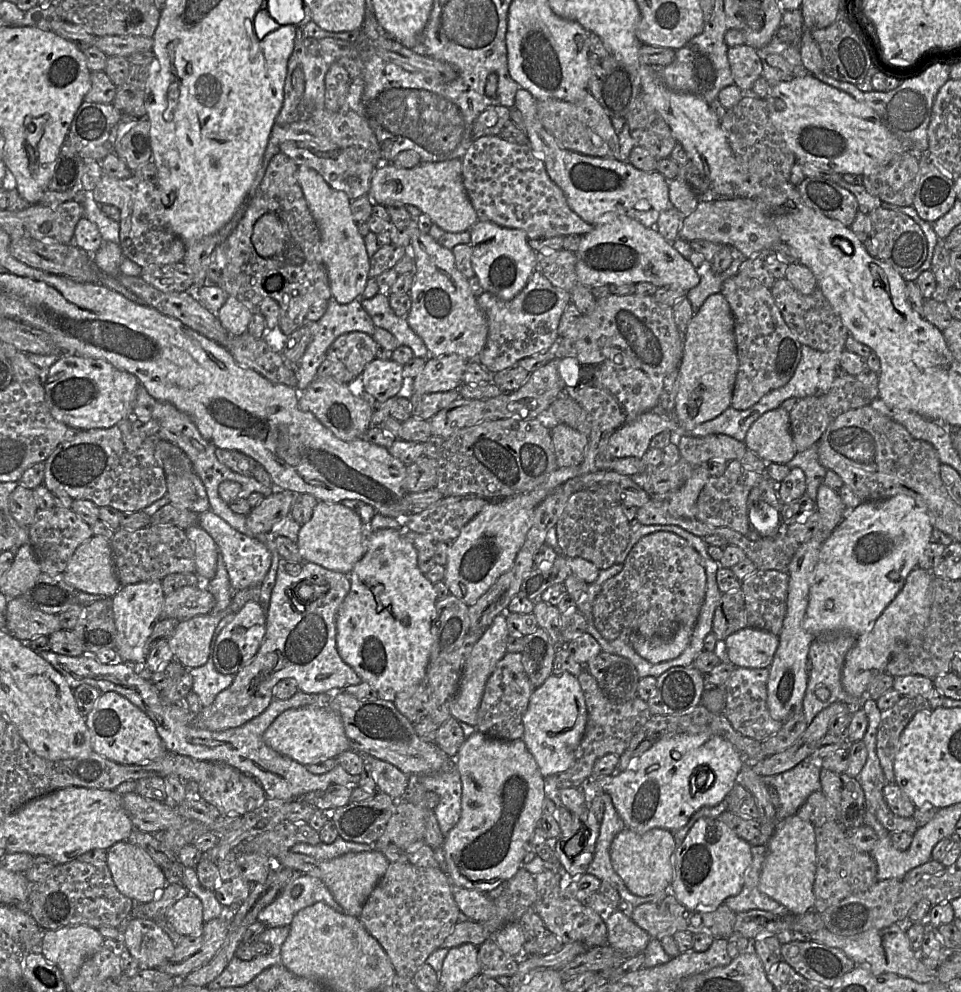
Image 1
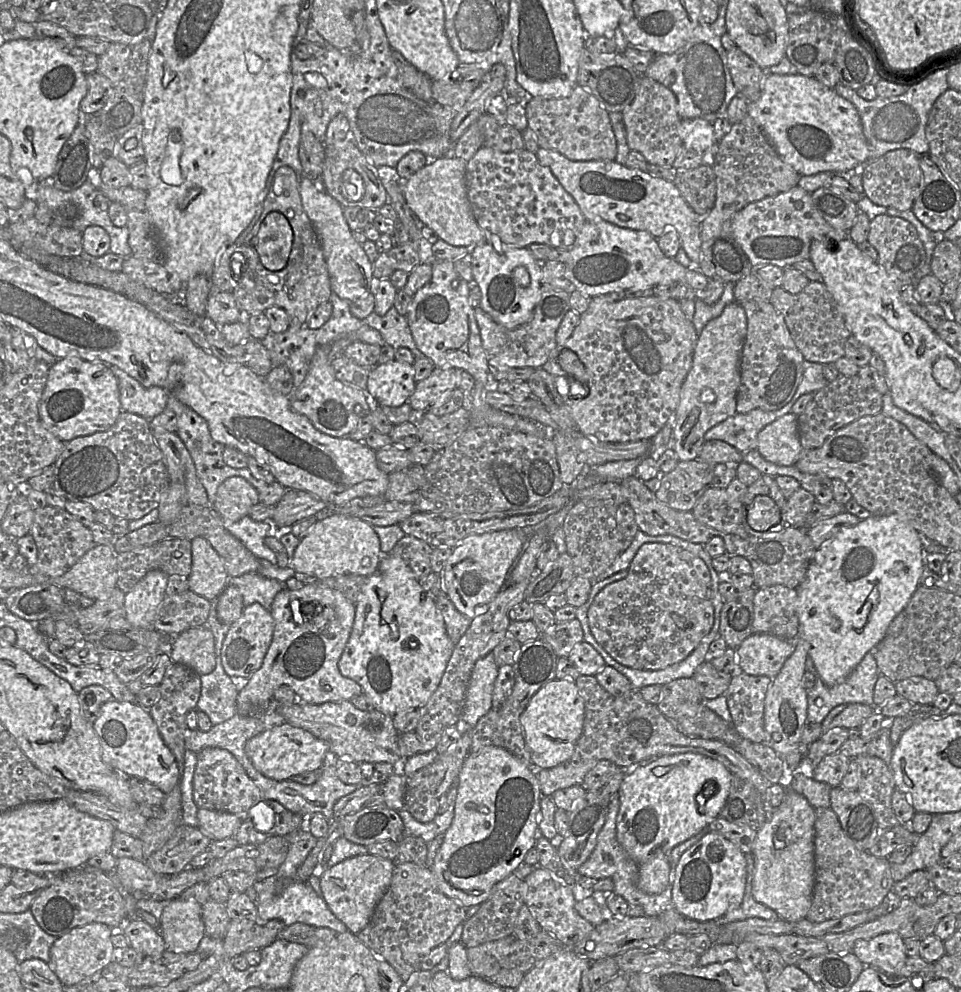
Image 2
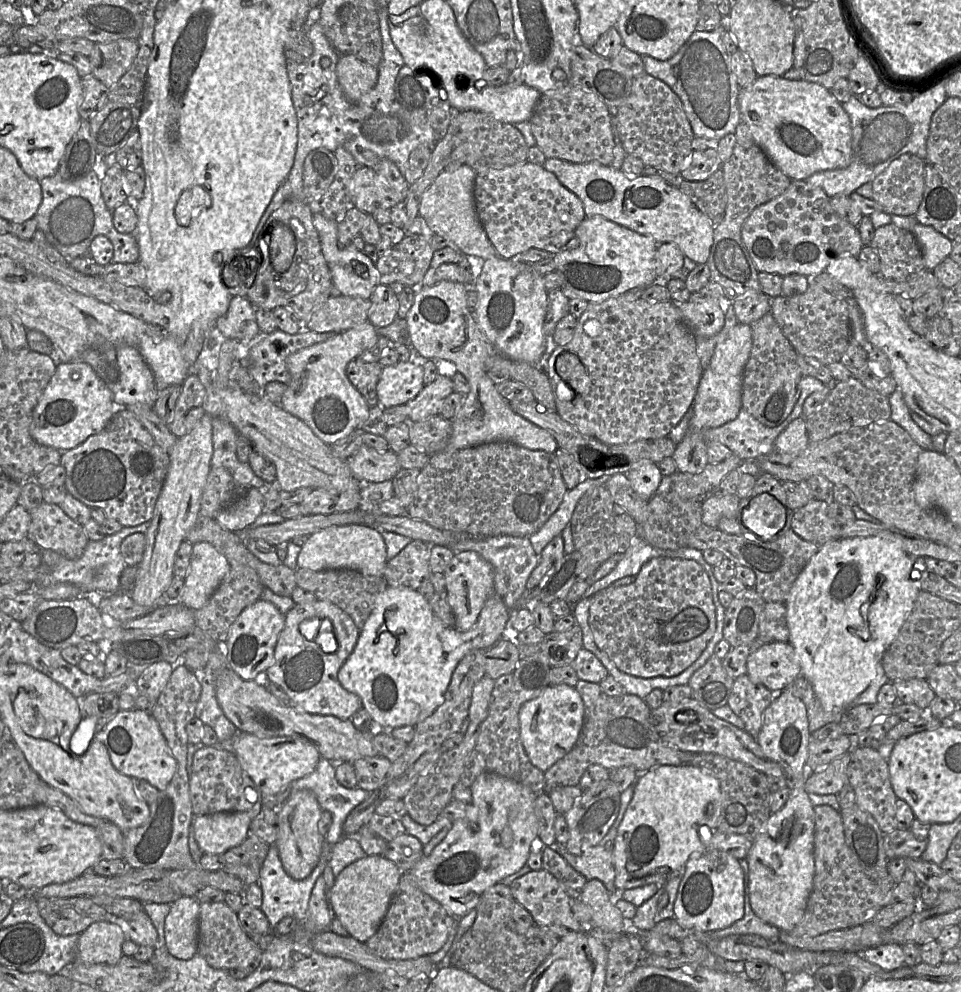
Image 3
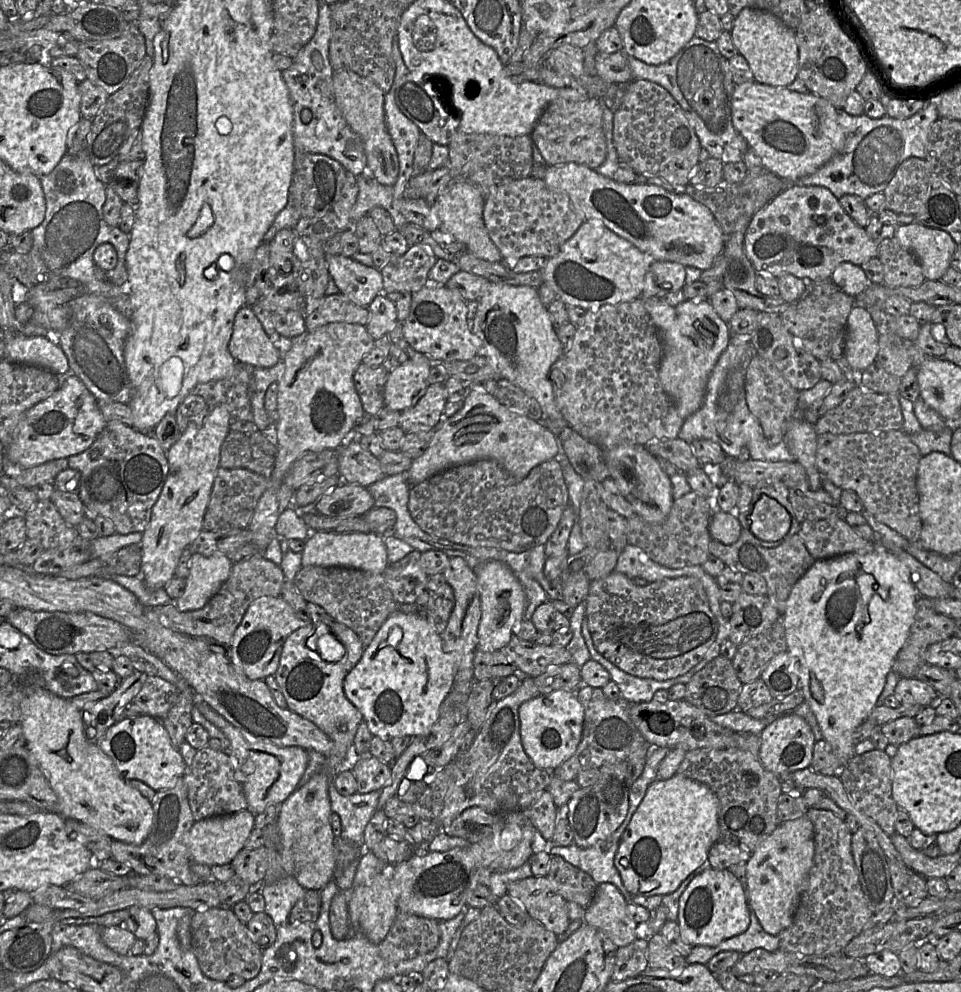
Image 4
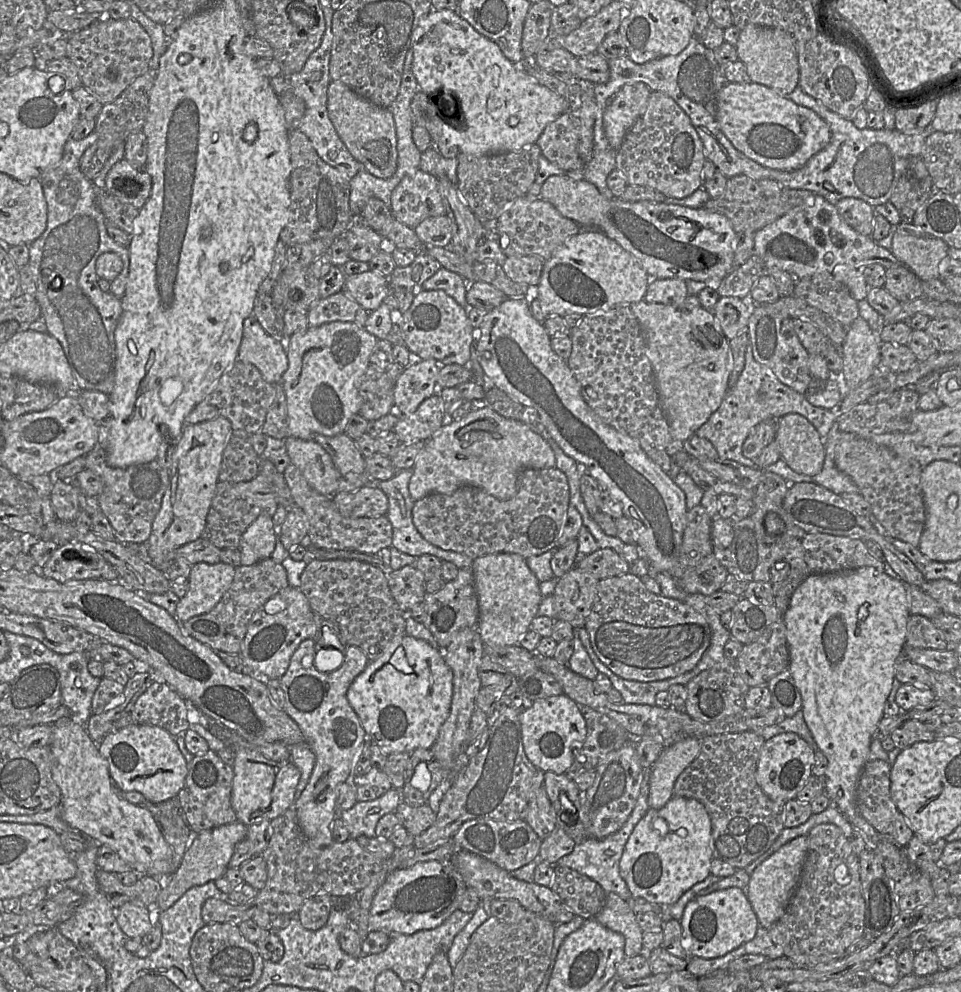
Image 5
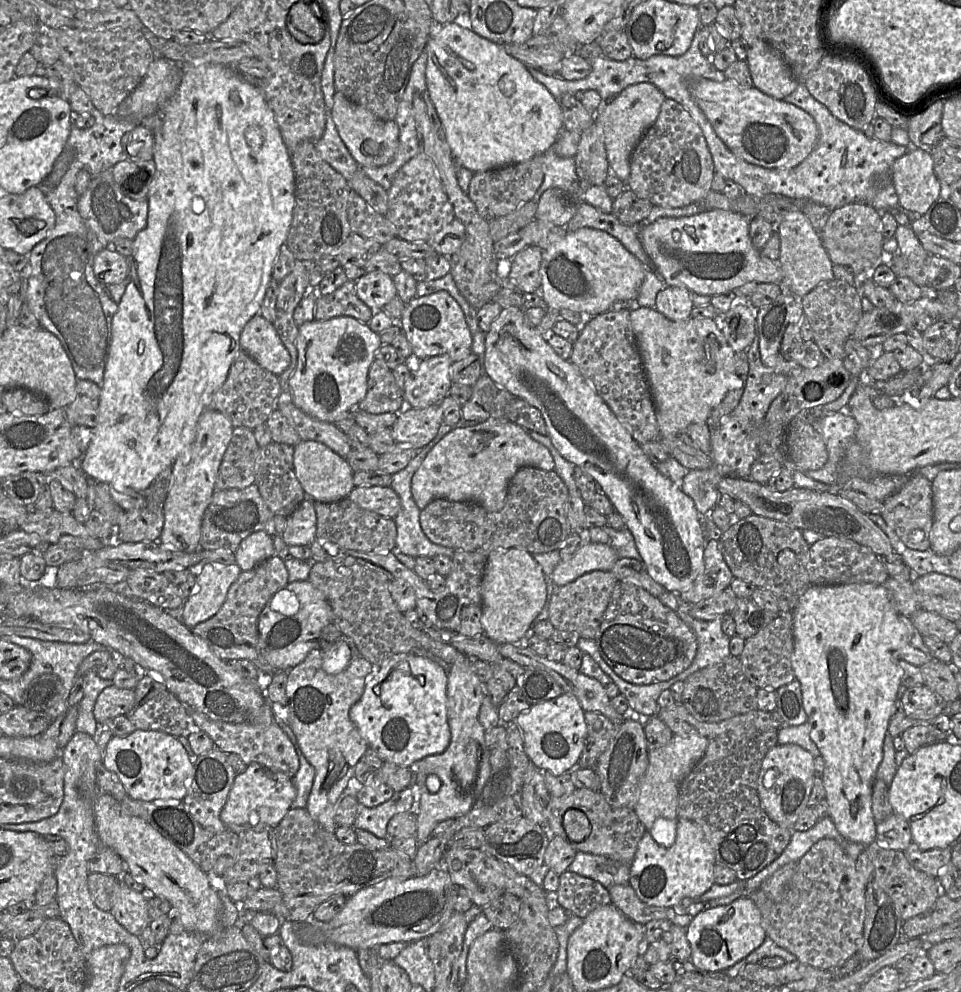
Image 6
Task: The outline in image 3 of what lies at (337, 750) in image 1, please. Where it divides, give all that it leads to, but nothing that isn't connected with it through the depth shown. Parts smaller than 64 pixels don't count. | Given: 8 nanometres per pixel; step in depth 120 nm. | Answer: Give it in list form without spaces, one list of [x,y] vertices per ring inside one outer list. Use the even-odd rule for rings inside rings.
[[[241,731],[234,736],[234,754],[242,769],[261,790],[263,798],[286,790],[292,782],[312,773],[321,758],[317,747],[306,738],[259,737]]]

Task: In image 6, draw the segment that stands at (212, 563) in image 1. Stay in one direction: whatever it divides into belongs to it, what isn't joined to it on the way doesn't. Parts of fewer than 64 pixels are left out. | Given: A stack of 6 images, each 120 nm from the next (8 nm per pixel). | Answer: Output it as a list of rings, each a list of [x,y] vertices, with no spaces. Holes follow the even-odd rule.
[[[206,563],[194,568],[197,590],[183,604],[182,623],[192,629],[213,617],[222,607],[228,591],[242,570],[237,564]]]

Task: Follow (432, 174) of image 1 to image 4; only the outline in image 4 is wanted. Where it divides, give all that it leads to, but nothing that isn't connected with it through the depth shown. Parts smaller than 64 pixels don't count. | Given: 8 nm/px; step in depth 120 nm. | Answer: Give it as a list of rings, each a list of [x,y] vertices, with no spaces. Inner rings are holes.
[[[453,181],[437,196],[432,208],[441,222],[439,230],[450,233],[456,241],[466,246],[467,252],[474,256],[490,262],[500,262],[503,257],[485,226],[484,200],[477,186],[466,181]]]

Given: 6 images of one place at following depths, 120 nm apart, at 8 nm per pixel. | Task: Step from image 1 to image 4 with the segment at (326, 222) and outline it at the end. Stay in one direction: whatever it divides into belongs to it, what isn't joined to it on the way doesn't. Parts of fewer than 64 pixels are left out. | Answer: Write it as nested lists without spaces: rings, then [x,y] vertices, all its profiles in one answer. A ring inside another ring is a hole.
[[[341,254],[325,255],[329,276],[338,286],[340,293],[360,306],[368,307],[379,293],[386,293],[383,289],[383,277],[375,267],[368,267]]]

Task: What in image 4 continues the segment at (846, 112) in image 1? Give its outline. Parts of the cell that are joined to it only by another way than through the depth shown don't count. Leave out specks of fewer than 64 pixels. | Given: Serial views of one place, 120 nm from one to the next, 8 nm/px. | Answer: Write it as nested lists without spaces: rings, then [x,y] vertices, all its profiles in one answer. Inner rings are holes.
[[[749,81],[735,86],[731,117],[736,131],[760,157],[763,167],[786,182],[796,183],[814,173],[839,153],[845,136],[838,124],[838,110],[827,100],[788,87]]]

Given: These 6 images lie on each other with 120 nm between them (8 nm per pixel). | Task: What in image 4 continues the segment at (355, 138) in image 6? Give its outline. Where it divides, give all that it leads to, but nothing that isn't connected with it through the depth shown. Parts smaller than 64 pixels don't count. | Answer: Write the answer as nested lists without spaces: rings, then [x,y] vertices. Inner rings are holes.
[[[344,68],[334,71],[332,83],[338,109],[350,128],[363,141],[367,158],[367,168],[380,184],[387,186],[394,185],[398,178],[399,161],[395,146],[385,123],[385,93],[372,80]]]

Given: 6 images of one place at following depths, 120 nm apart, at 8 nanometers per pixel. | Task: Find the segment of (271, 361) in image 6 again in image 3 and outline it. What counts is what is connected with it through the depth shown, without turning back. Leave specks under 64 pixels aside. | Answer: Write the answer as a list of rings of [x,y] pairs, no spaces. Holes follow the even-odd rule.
[[[233,296],[225,315],[216,320],[215,327],[225,339],[234,339],[242,344],[250,344],[259,336],[255,308],[241,296]]]

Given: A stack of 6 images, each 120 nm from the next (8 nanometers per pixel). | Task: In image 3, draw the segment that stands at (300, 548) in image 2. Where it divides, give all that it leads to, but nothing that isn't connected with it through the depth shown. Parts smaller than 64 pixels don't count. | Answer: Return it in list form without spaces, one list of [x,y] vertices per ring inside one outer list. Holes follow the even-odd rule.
[[[364,524],[328,526],[308,536],[297,558],[297,568],[313,571],[352,569],[364,575],[383,576],[386,545],[379,531]]]

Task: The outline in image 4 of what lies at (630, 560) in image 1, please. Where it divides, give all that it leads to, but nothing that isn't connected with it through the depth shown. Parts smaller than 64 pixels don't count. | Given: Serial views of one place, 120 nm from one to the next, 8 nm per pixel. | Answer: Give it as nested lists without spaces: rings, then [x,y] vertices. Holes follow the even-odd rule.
[[[613,571],[590,583],[585,617],[594,646],[605,659],[630,675],[656,681],[687,673],[701,661],[718,632],[706,590],[693,576],[637,586],[633,579]]]

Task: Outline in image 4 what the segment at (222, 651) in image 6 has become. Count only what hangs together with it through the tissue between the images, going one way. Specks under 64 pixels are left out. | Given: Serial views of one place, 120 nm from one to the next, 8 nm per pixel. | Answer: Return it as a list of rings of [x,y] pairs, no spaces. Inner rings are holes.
[[[258,553],[247,561],[234,563],[228,579],[203,608],[182,612],[174,602],[147,607],[147,609],[155,613],[159,622],[167,628],[193,638],[207,637],[230,647],[235,630],[249,606],[261,597],[279,596],[285,580],[280,565],[262,557],[262,553]]]

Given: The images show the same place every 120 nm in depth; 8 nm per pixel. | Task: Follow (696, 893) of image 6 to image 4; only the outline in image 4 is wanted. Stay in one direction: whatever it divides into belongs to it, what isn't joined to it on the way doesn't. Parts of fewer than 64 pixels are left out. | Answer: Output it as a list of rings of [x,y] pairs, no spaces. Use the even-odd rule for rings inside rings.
[[[679,774],[667,780],[655,780],[625,829],[614,857],[625,888],[632,895],[667,895],[673,893],[691,873],[708,865],[711,847],[719,841],[719,800],[705,784]]]

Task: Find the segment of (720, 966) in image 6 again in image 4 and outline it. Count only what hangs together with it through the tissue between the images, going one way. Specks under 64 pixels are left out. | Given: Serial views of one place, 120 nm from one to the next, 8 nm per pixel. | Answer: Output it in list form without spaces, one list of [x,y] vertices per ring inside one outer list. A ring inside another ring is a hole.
[[[705,868],[682,893],[677,922],[682,940],[693,947],[715,947],[726,939],[744,933],[750,924],[750,911],[740,880],[729,869]]]

